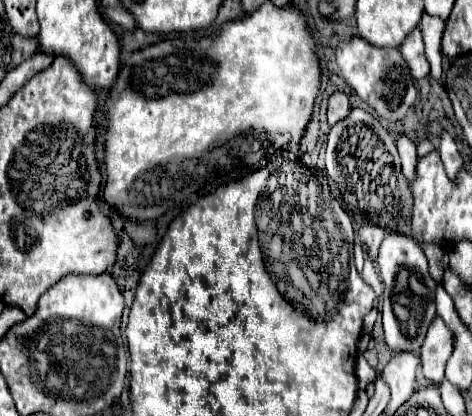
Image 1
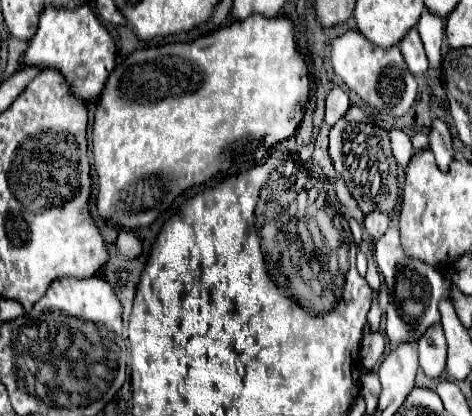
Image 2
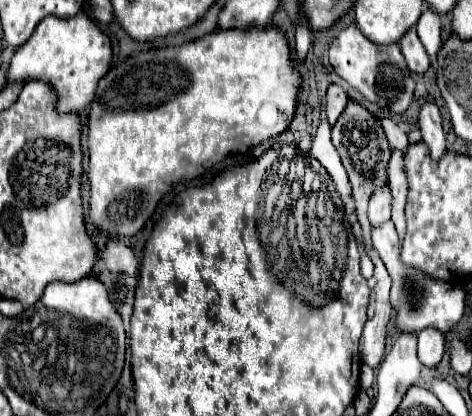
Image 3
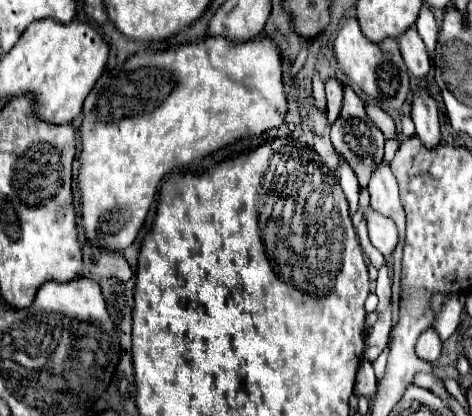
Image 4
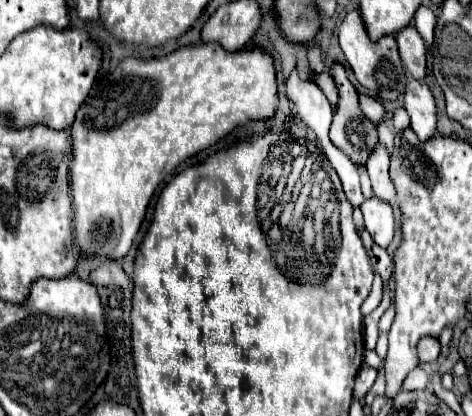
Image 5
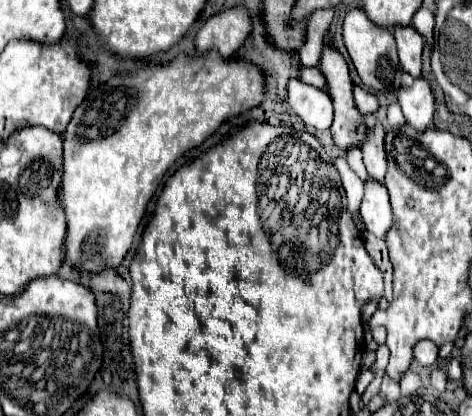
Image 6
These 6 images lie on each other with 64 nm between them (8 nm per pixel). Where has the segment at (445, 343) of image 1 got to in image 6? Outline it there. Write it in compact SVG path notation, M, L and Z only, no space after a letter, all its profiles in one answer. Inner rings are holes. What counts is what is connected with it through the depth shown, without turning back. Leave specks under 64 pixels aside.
M420 340L420 342L416 342L414 358L416 358L422 366L432 366L432 364L436 364L436 360L438 360L438 346L432 344L430 340Z

